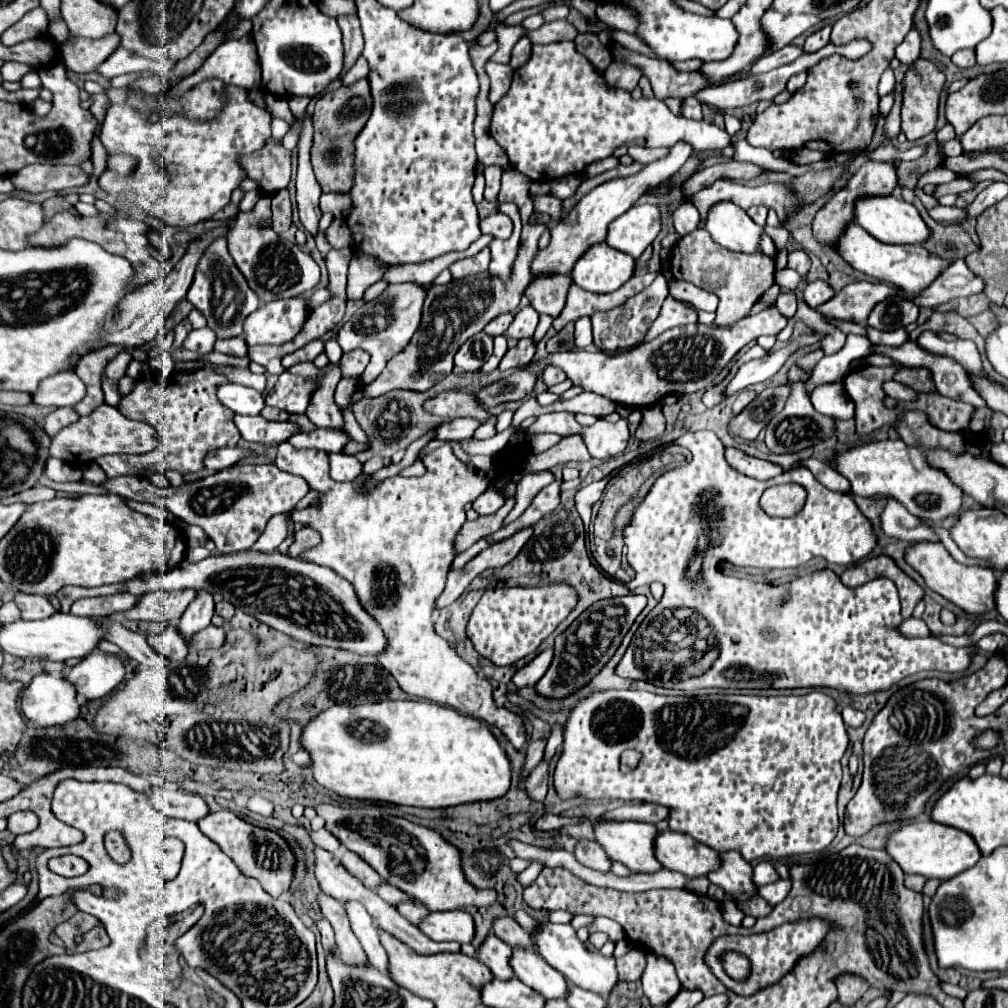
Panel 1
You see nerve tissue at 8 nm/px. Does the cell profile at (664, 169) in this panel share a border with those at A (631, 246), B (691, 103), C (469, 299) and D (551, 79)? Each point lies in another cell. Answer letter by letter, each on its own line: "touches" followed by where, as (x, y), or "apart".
A: touches (617, 218)
B: apart
C: touches (532, 262)
D: touches (682, 140)

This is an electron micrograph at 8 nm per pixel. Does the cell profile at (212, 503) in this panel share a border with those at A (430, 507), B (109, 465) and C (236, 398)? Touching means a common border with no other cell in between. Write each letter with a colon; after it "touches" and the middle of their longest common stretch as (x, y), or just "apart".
A: touches (293, 473)
B: touches (125, 474)
C: apart

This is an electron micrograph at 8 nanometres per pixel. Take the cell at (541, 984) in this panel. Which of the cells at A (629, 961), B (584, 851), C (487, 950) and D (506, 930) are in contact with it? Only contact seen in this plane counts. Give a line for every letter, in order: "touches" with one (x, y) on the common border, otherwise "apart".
A: apart
B: apart
C: touches (512, 965)
D: touches (525, 948)

